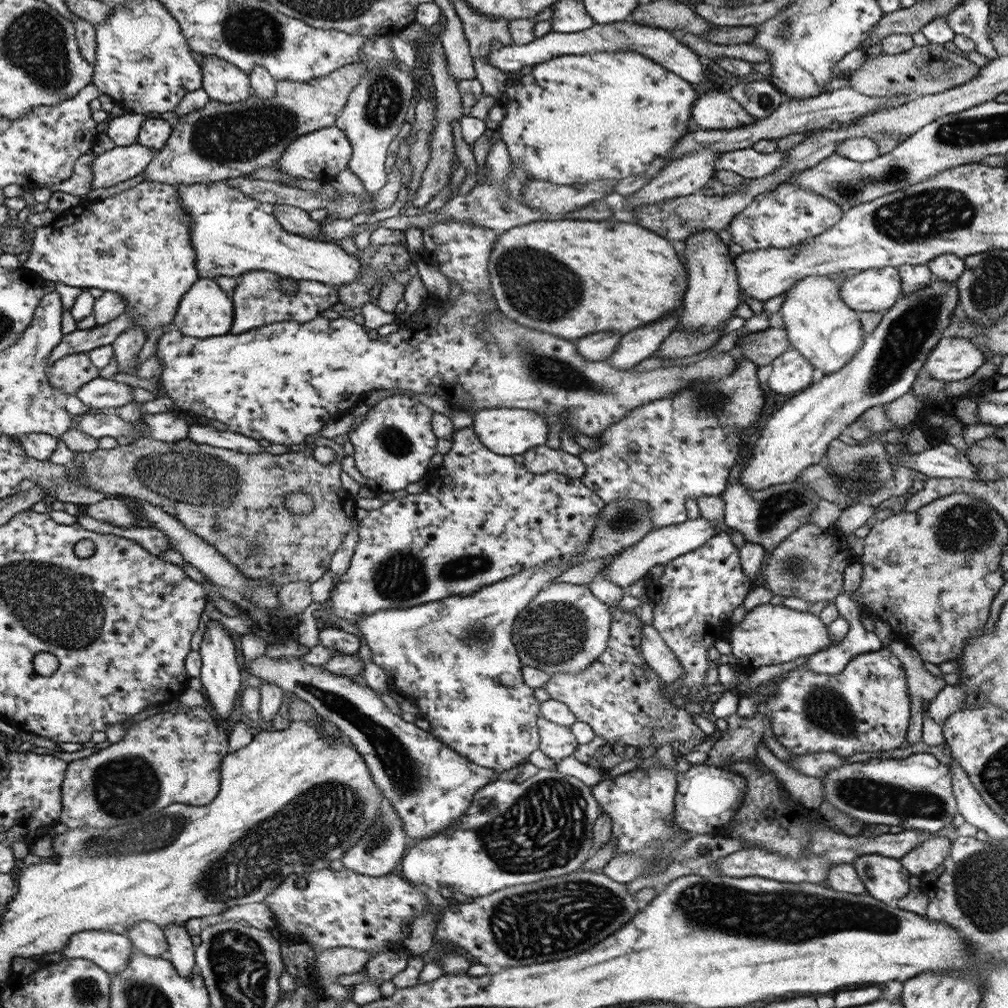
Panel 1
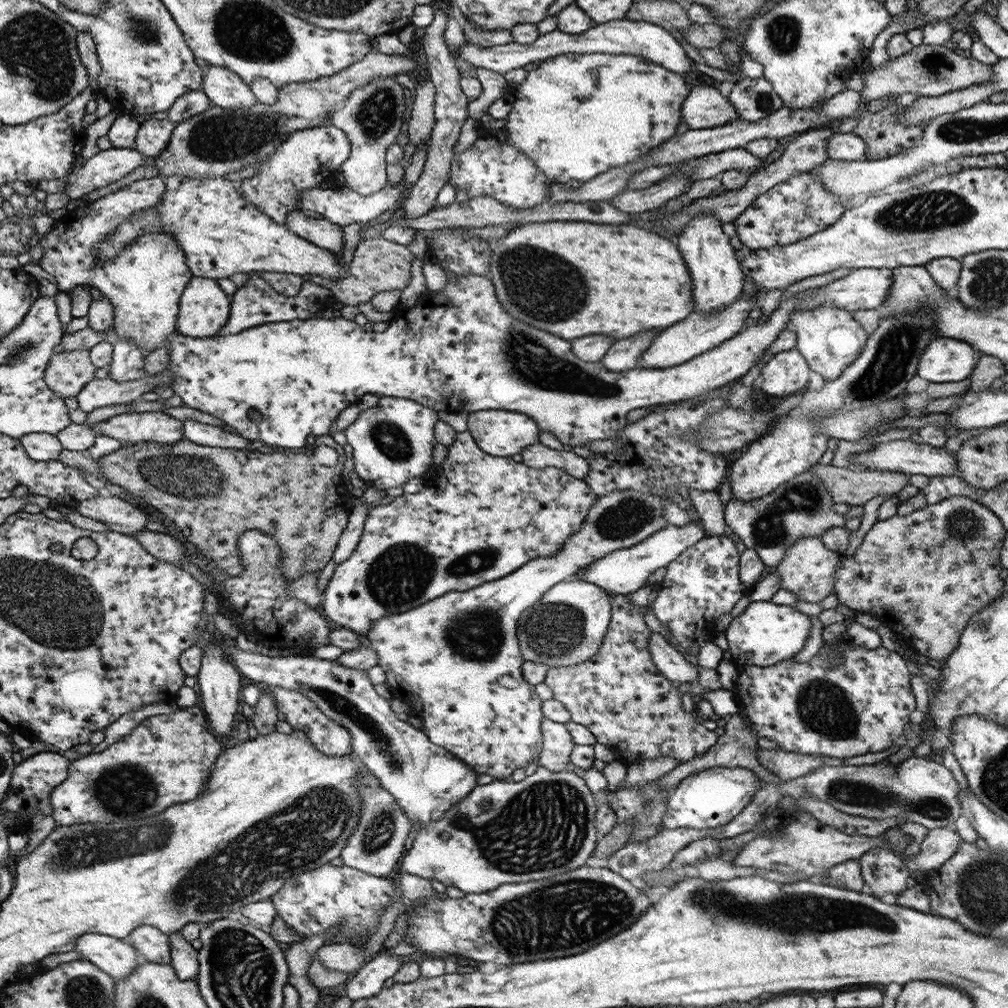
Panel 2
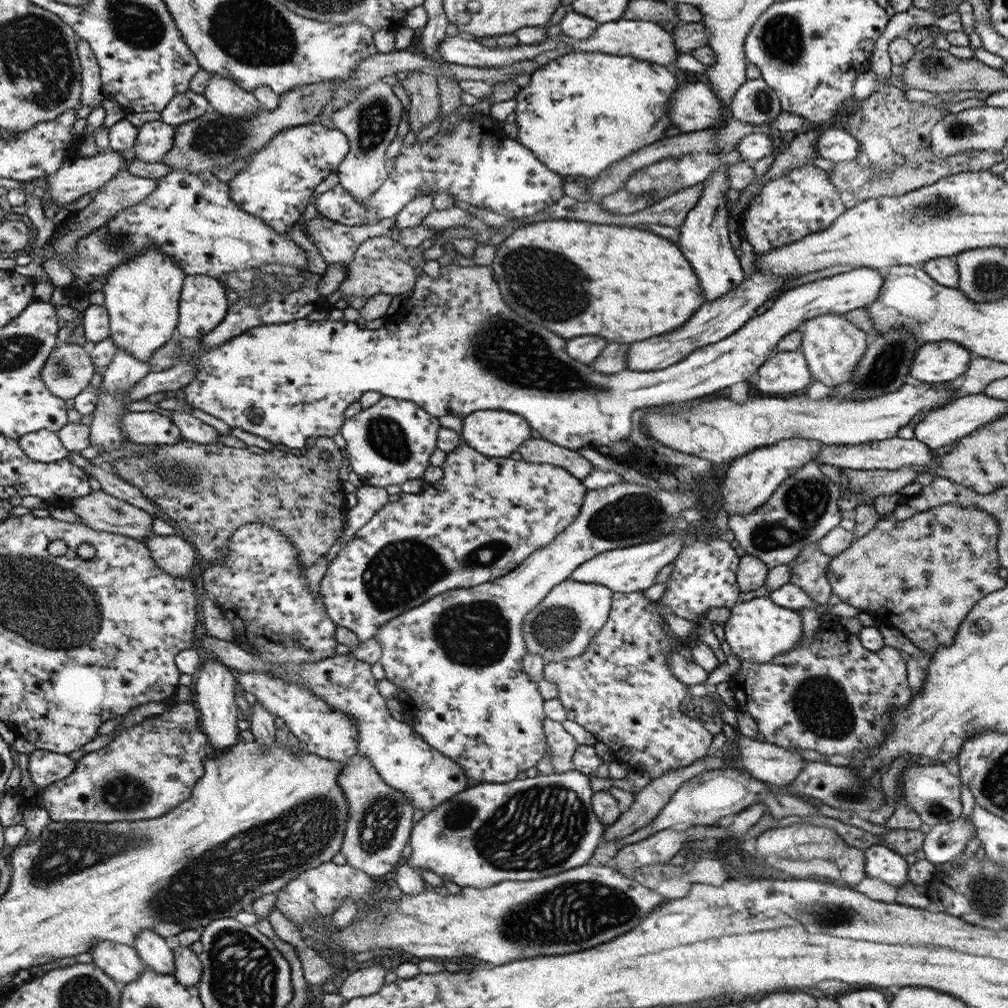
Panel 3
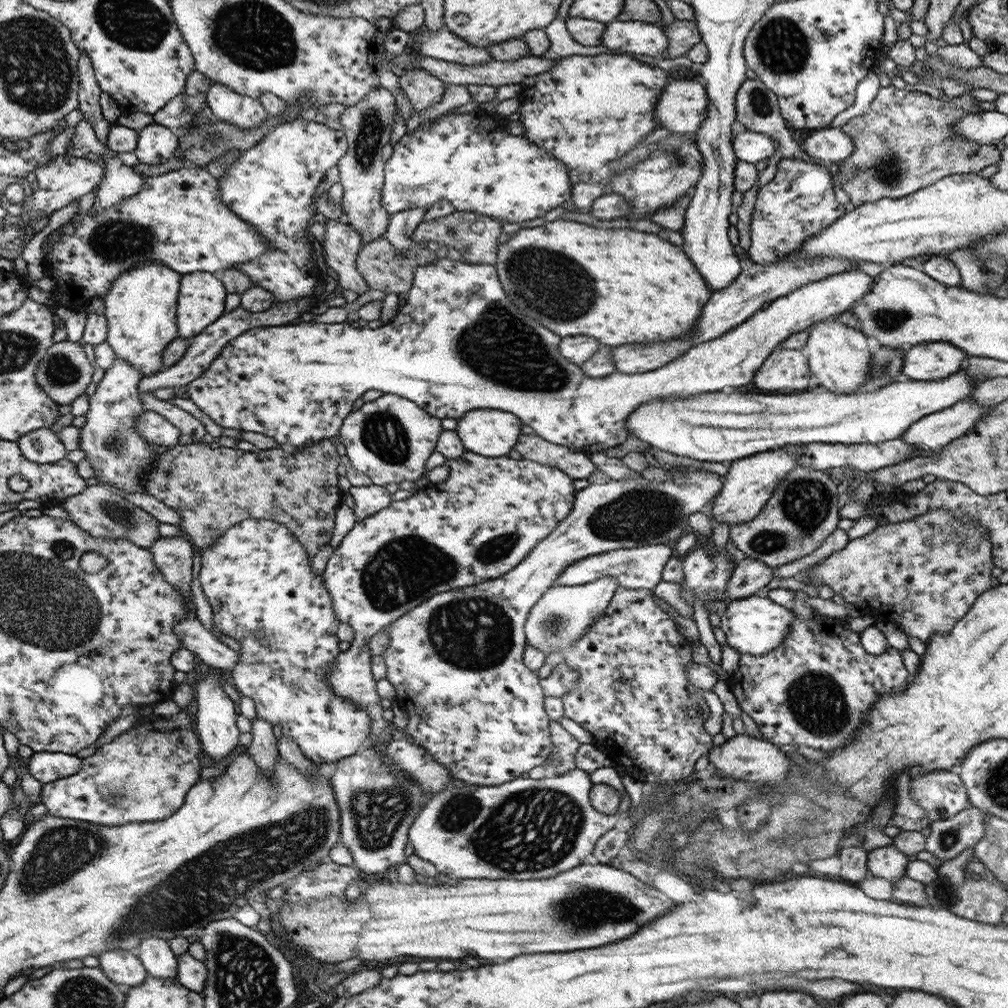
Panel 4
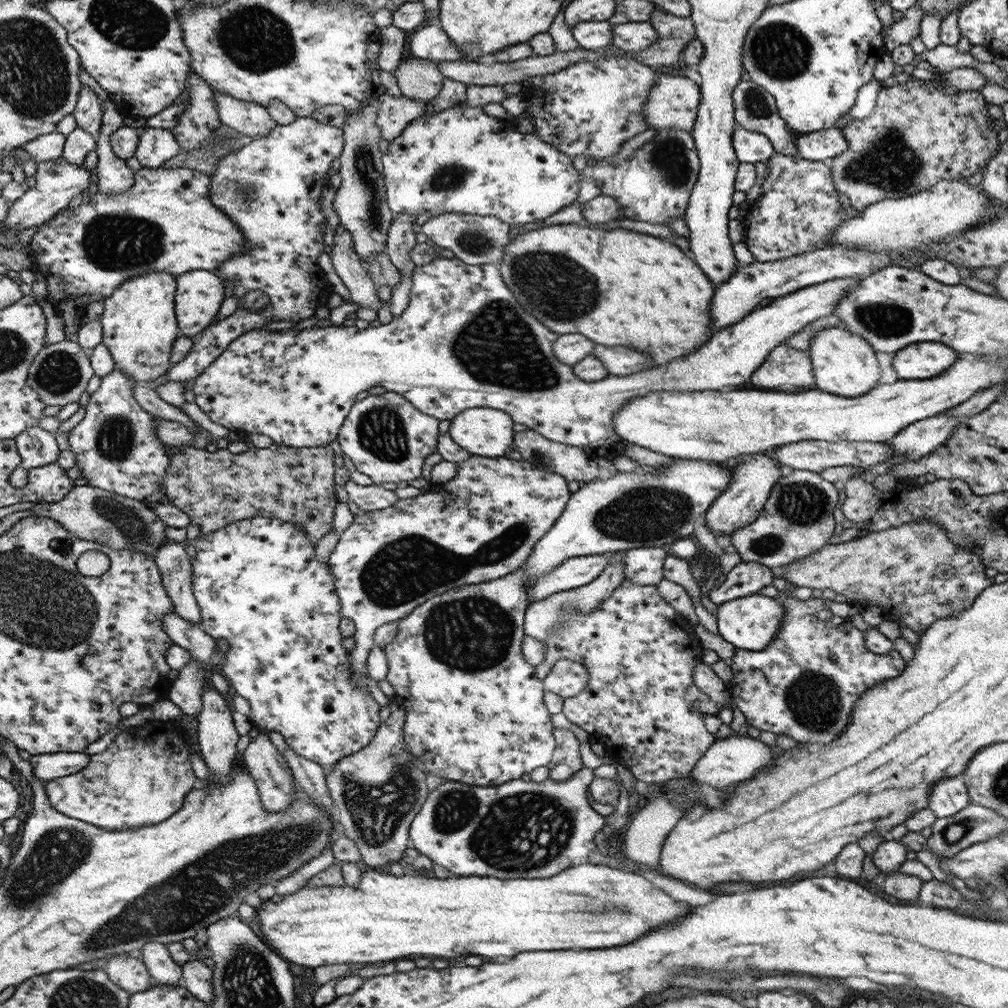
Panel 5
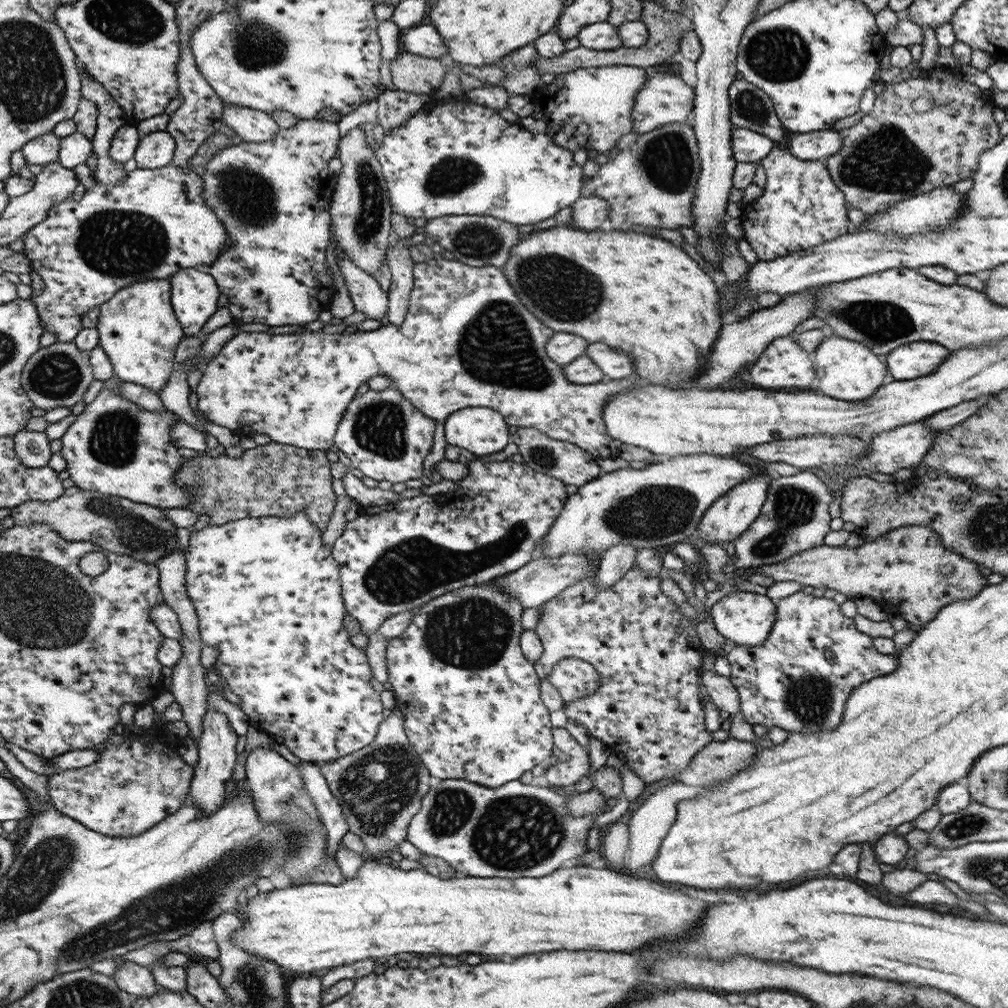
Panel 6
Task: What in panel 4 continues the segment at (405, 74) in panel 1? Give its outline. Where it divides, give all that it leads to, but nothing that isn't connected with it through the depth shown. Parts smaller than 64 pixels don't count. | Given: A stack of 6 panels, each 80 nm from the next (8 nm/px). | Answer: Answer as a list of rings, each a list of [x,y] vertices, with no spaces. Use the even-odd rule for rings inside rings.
[[[379,85],[372,89],[355,105],[347,107],[339,115],[342,130],[347,135],[347,152],[337,164],[340,184],[344,194],[341,200],[342,212],[348,225],[360,231],[361,246],[380,240],[386,234],[390,214],[384,210],[382,203],[382,184],[384,184],[384,162],[382,148],[389,143],[393,122],[395,122],[396,98],[386,88]]]

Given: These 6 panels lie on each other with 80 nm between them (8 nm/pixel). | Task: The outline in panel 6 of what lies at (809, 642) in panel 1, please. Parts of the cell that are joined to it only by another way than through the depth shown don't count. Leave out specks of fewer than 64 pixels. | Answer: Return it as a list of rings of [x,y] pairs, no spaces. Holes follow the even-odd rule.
[[[737,591],[730,596],[721,598],[710,610],[715,629],[726,640],[732,640],[737,645],[760,646],[764,644],[777,619],[777,606],[767,595]]]

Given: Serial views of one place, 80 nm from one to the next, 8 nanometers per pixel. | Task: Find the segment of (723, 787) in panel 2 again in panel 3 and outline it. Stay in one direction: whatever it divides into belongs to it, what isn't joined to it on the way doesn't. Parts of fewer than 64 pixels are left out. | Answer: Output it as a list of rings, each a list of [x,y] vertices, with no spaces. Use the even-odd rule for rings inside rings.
[[[730,767],[727,769],[712,769],[680,785],[680,788],[670,797],[670,800],[664,805],[657,817],[646,827],[638,829],[636,832],[615,840],[601,840],[600,846],[596,849],[596,858],[604,866],[615,868],[613,858],[616,853],[625,845],[647,839],[655,833],[667,830],[676,826],[676,824],[705,825],[717,827],[724,816],[740,813],[742,810],[750,807],[757,802],[763,802],[767,805],[771,815],[779,821],[784,822],[784,816],[816,816],[819,814],[815,805],[804,800],[802,797],[794,795],[782,795],[768,791],[761,780],[752,778],[749,772]]]

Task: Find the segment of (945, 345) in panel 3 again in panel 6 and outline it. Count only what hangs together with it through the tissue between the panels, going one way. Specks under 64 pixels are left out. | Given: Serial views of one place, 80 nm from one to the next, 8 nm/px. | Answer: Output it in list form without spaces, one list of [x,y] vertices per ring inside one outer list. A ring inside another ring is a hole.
[[[919,341],[904,344],[886,356],[887,370],[895,380],[912,380],[934,373],[948,359],[948,354],[949,351],[937,343]]]

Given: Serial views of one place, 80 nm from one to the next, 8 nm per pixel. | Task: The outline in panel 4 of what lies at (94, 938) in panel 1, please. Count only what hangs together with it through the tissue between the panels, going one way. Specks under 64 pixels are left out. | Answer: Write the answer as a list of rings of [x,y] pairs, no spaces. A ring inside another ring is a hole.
[[[115,948],[97,956],[107,976],[123,989],[142,984],[148,972],[143,962],[128,949]]]

